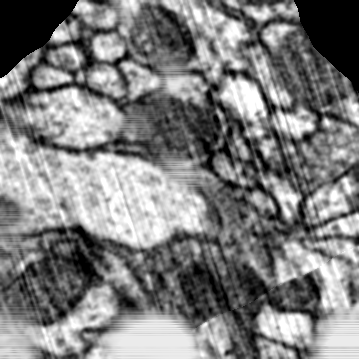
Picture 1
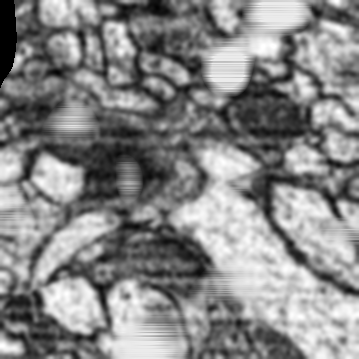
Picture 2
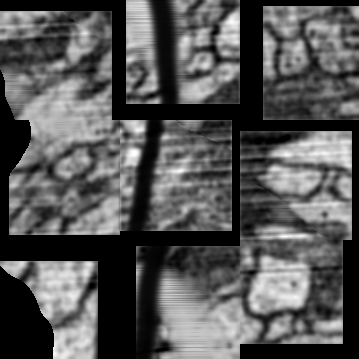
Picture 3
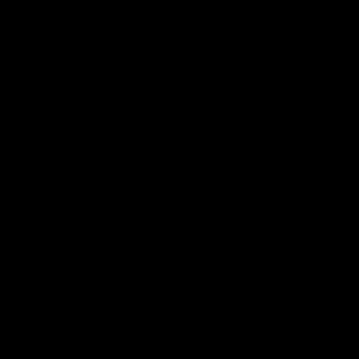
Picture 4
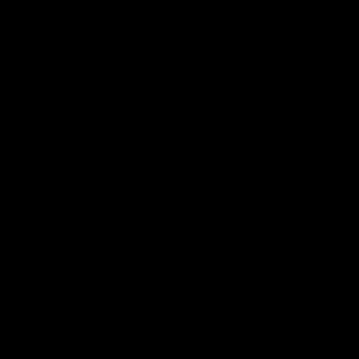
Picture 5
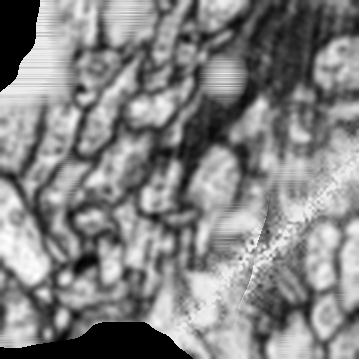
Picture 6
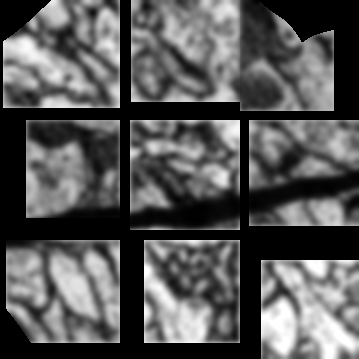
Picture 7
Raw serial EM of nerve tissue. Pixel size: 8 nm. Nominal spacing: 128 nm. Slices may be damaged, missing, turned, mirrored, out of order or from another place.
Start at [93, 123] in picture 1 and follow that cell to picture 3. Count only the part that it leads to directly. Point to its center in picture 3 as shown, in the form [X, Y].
[51, 294]

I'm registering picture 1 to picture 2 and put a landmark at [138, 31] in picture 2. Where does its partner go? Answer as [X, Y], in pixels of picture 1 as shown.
[308, 190]

